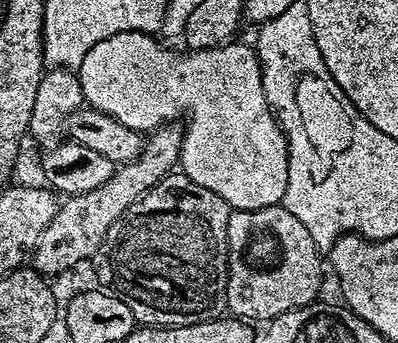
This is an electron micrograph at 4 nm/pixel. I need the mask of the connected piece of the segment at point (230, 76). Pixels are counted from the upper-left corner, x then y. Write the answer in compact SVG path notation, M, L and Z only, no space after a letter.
M119 31L119 35L110 35L109 38L95 43L95 47L91 47L91 51L87 51L87 55L83 55L80 65L75 70L81 84L81 90L85 96L84 104L90 109L95 109L102 112L103 115L110 116L111 119L118 120L125 127L133 129L142 135L148 135L154 129L160 129L163 125L176 122L178 119L181 119L177 117L181 117L186 113L189 116L189 122L184 122L183 125L181 155L179 158L180 172L184 173L186 177L189 177L195 183L199 183L199 187L207 187L207 191L215 191L215 195L219 195L219 199L223 199L228 203L230 210L252 210L282 204L287 191L289 144L285 142L285 135L281 132L281 127L278 125L277 119L267 103L267 95L263 91L263 79L260 77L261 61L257 57L256 48L252 44L237 45L238 43L230 43L227 45L216 45L213 49L194 49L180 53L177 49L168 49L167 46L160 45L156 41L157 39L151 33Z

